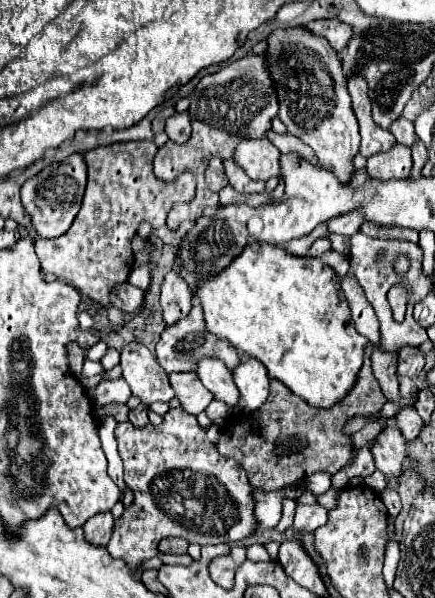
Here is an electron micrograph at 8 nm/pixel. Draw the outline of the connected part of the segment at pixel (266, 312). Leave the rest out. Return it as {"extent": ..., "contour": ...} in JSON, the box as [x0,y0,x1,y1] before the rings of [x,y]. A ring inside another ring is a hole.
{"extent":[193,243,367,407],"contour":[[[249,243],[223,271],[201,279],[193,299],[201,303],[205,325],[215,337],[229,341],[237,351],[261,361],[271,379],[285,383],[309,405],[331,407],[353,387],[357,371],[363,365],[363,347],[367,337],[359,335],[353,325],[351,309],[343,297],[337,273],[319,257],[297,257],[277,245]]]}

